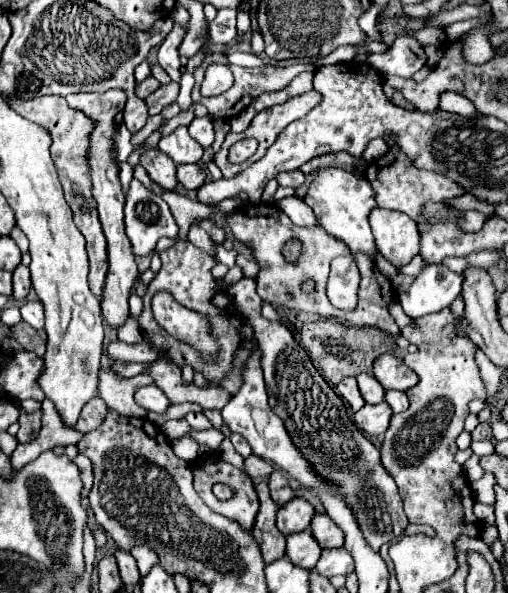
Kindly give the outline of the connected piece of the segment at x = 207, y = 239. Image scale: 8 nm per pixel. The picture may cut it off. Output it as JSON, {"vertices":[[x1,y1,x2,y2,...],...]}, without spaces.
{"vertices":[[191,226,191,230,189,230,189,242,193,244,193,246,197,246,197,248,201,248,201,250,205,250,207,254,211,254,213,258,215,258,215,250,217,250,217,242,213,242,211,240,211,236,207,234,207,232,201,232,201,228,199,226]]}

